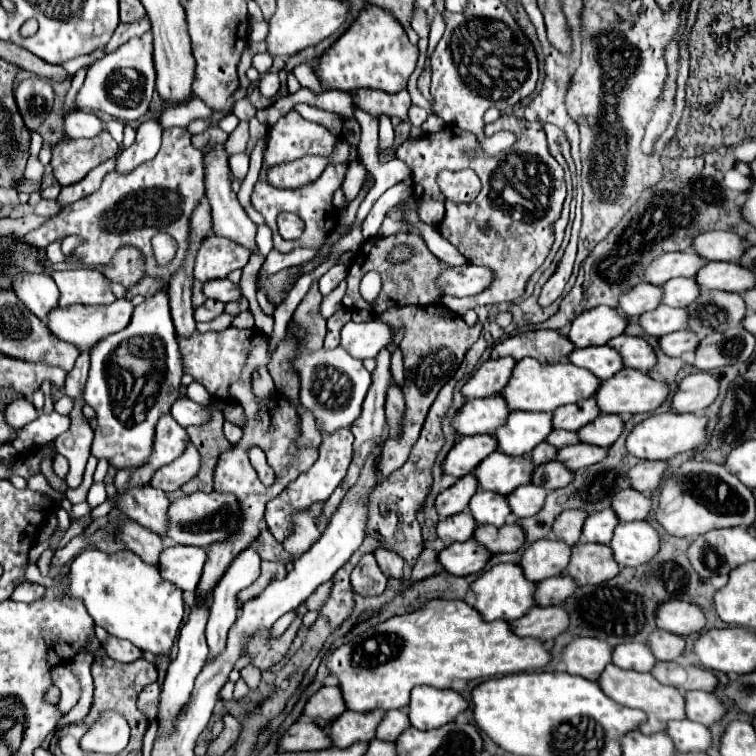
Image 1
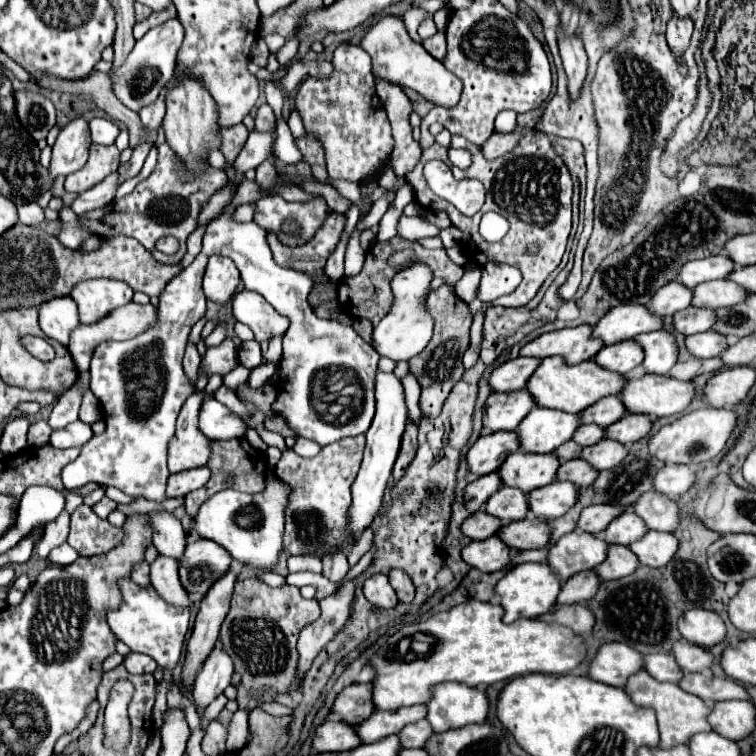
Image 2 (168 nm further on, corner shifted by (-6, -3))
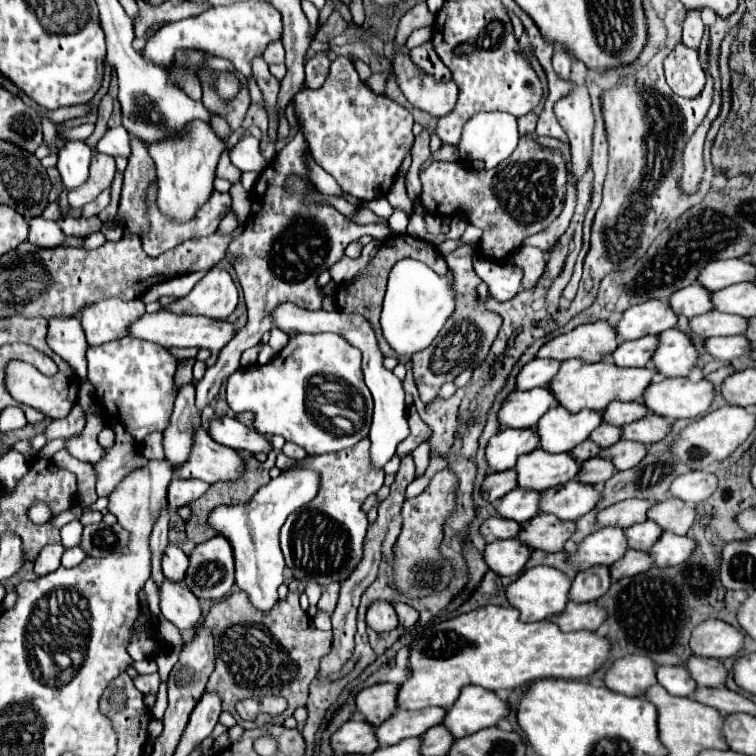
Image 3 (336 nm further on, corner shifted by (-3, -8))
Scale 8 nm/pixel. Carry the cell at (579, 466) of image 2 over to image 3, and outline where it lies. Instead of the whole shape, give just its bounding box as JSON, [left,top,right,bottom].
[577,457,617,487]

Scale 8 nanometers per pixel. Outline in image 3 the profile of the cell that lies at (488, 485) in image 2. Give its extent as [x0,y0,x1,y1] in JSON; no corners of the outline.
[483,469,517,501]

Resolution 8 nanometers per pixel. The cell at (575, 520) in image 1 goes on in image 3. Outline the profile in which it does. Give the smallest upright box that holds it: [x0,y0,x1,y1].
[595,499,651,529]

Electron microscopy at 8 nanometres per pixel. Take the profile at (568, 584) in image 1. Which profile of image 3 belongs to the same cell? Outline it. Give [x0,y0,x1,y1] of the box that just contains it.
[569,565,611,603]

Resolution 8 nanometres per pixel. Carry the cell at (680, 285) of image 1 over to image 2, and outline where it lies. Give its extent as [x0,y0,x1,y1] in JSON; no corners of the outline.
[692,280,748,308]

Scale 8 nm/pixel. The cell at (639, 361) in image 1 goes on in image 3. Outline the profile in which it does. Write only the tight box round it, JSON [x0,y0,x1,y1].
[653,327,699,377]

